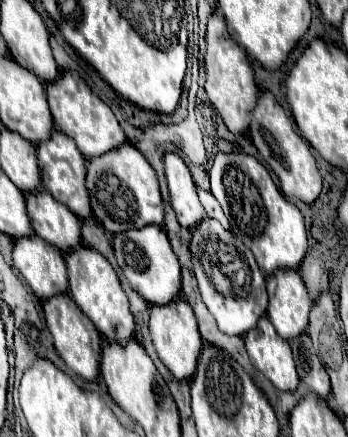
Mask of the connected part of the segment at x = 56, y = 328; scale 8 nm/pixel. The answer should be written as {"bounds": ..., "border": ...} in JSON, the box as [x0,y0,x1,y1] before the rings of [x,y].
{"bounds":[44,293,100,381],"border":[[[68,293],[54,295],[44,301],[44,317],[48,331],[54,337],[54,347],[58,355],[64,359],[64,363],[82,379],[92,381],[98,377],[98,365],[100,365],[100,333],[94,329],[94,323],[74,305],[74,299]]]}

